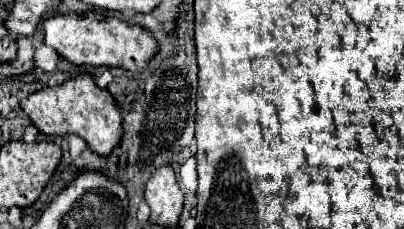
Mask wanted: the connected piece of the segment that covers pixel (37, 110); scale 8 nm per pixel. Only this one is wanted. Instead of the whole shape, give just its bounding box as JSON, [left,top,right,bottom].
[21,73,123,157]

